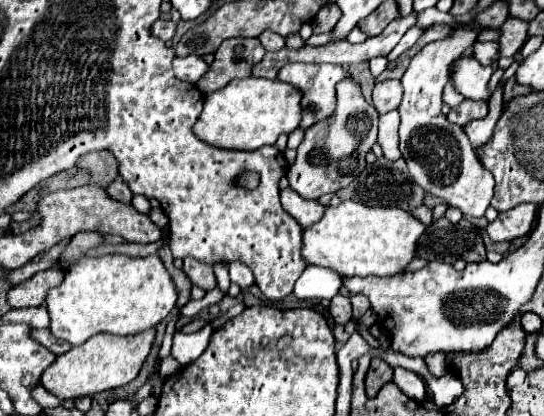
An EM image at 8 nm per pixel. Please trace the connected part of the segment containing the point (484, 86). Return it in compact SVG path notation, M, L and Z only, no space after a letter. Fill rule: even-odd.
M463 57L463 59L455 61L455 65L453 65L455 87L467 99L489 101L491 99L491 91L489 91L491 75L493 75L493 67L481 65L473 57Z

